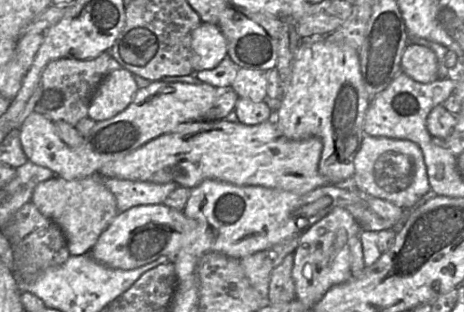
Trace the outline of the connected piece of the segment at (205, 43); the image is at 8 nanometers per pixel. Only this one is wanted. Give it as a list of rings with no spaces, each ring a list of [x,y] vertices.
[[[202,22],[192,32],[193,73],[213,69],[225,57],[227,45],[222,32],[216,25]]]

